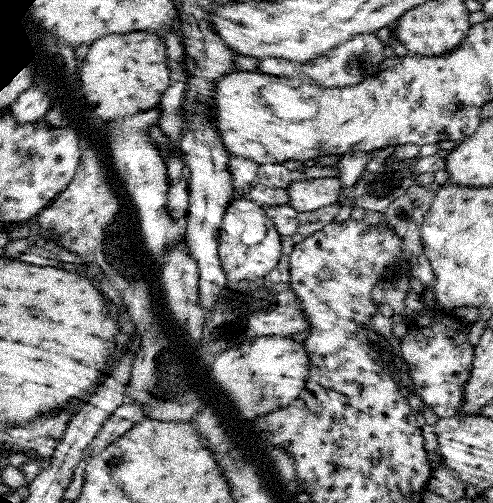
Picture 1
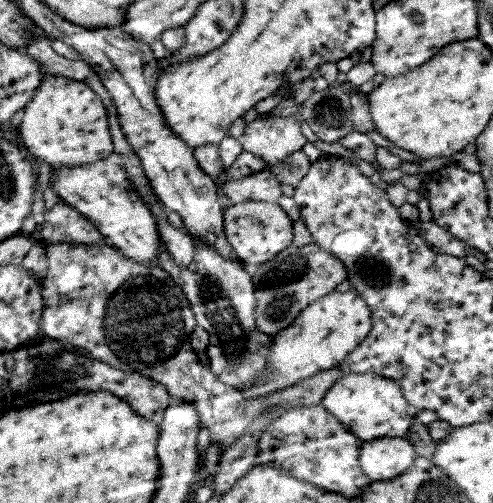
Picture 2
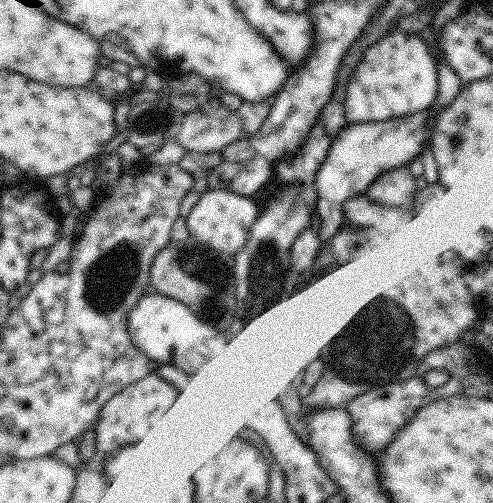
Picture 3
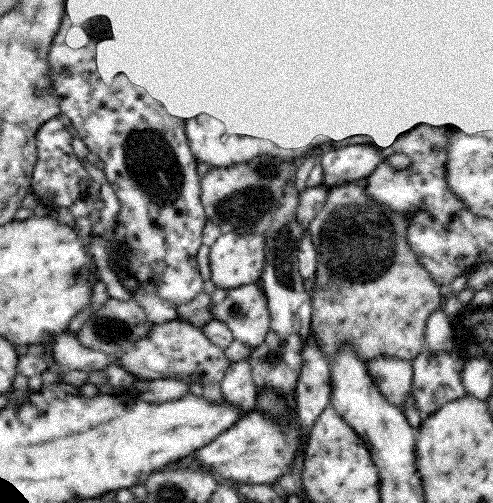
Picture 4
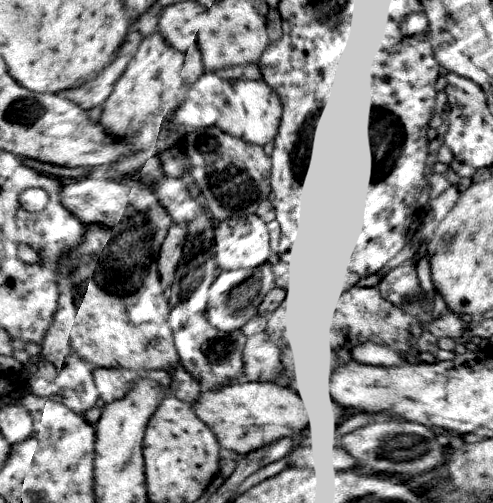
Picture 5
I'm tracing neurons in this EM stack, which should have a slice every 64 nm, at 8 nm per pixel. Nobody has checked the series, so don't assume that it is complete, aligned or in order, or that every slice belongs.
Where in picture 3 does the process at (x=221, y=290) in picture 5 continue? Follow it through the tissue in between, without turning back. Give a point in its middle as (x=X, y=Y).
(x=249, y=177)

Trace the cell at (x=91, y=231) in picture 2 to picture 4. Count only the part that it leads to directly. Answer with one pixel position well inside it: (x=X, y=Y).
(x=396, y=381)

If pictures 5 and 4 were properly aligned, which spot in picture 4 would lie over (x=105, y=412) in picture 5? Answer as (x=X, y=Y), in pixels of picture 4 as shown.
(x=403, y=421)

